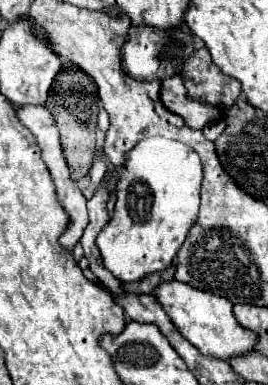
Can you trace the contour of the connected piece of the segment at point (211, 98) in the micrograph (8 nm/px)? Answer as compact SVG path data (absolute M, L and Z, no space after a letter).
M206 47L194 51L192 59L184 63L184 85L192 99L200 99L222 109L232 107L236 97L240 95L240 83L232 77L226 77L212 61L210 51Z

